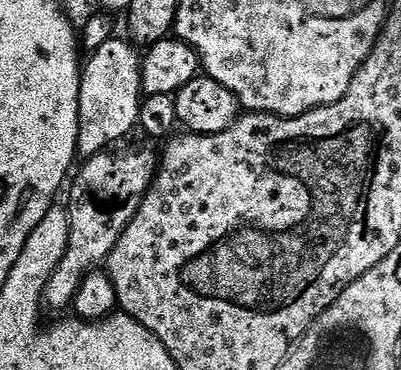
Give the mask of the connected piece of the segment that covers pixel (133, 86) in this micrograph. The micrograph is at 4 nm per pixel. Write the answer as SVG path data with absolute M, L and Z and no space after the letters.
M112 36L85 59L78 101L78 154L89 156L105 151L113 142L129 136L139 125L144 95L139 51L125 37Z

